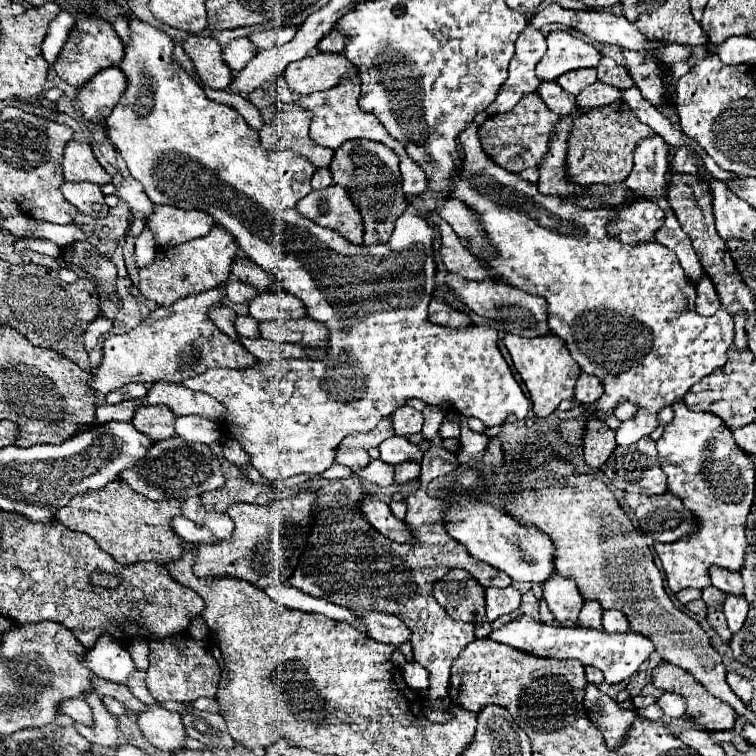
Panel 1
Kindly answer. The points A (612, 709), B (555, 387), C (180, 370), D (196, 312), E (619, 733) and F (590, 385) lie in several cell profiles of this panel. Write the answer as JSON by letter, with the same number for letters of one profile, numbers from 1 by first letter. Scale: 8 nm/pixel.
{"A":1,"B":2,"C":3,"D":3,"E":1,"F":4}

